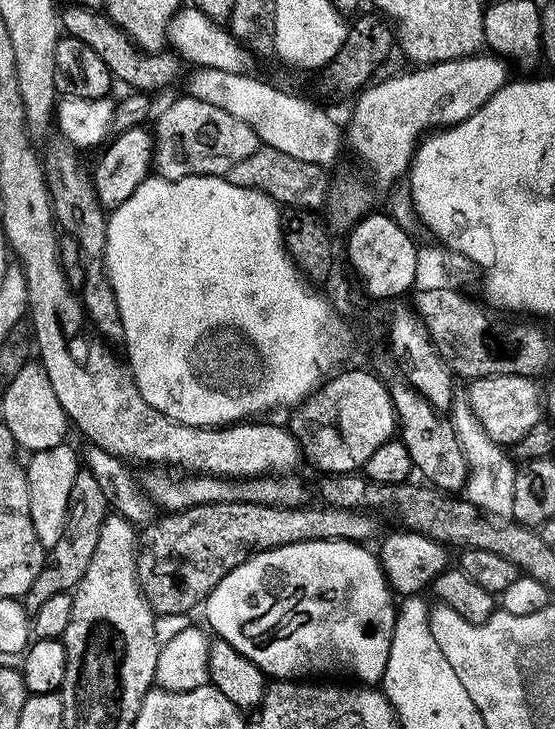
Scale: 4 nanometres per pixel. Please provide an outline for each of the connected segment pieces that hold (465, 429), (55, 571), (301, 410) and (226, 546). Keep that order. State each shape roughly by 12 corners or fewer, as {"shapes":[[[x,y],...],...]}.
{"shapes":[[[453,397],[450,421],[469,469],[465,499],[511,521],[517,465]],[[77,471],[62,538],[47,549],[29,614],[86,574],[110,507],[94,474]],[[373,371],[329,375],[286,427],[317,473],[359,473],[397,416]],[[219,500],[142,532],[153,612],[191,613],[255,551],[369,542],[371,511]]]}

